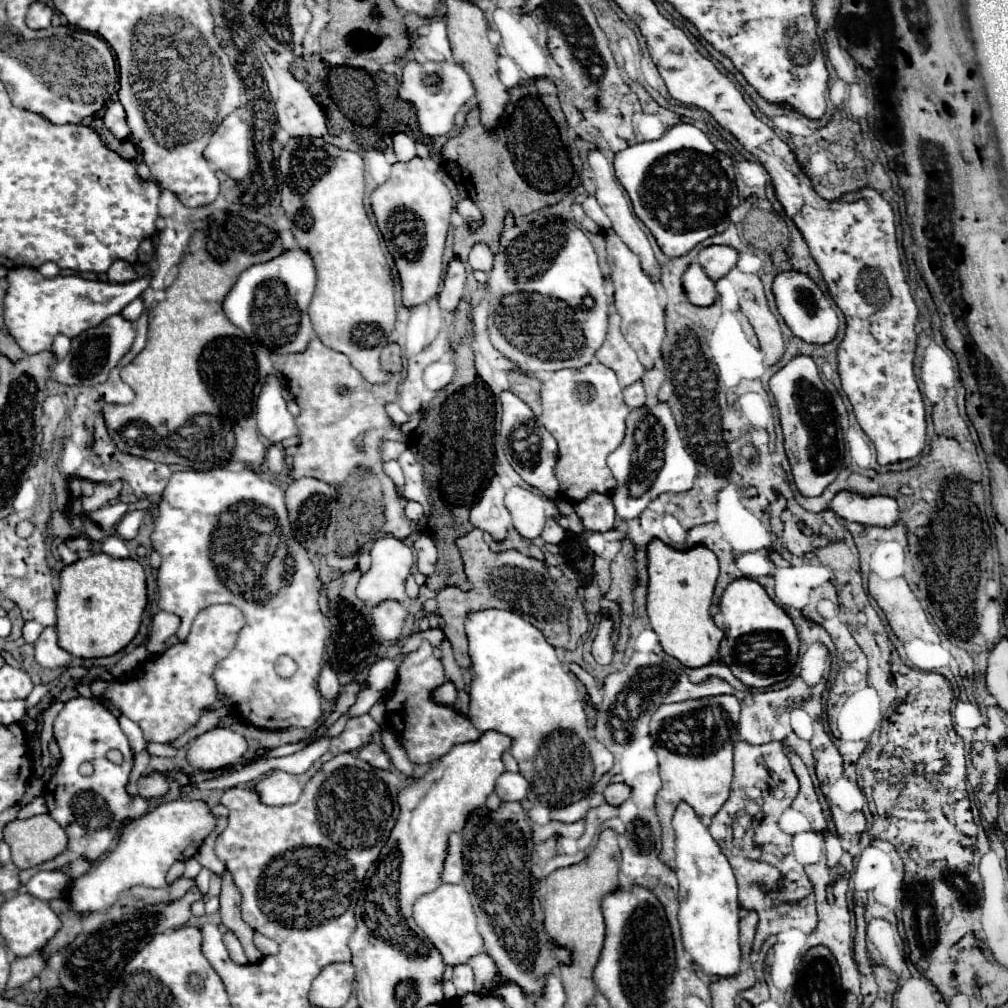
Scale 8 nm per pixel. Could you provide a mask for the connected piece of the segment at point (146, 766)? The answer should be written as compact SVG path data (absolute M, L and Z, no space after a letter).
M142 750L142 752L138 752L138 754L134 756L134 770L132 770L130 784L128 784L128 792L130 792L130 794L138 794L138 792L136 792L136 780L150 770L150 758L152 758L152 756L148 754L148 750Z

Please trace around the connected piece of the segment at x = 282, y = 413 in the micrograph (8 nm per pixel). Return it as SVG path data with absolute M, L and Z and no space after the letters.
M270 376L258 398L258 408L256 408L258 432L270 444L278 444L298 434L294 418L286 410L286 400L282 398L282 390L284 390L282 382L276 376Z

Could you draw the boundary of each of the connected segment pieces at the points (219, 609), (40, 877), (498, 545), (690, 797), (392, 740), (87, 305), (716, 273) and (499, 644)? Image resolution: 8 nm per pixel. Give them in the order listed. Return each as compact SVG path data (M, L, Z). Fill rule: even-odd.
M216 604L204 608L196 622L188 642L170 646L162 656L148 664L136 678L130 680L112 680L92 682L90 690L96 696L108 698L116 708L122 710L126 718L136 722L144 732L146 742L170 742L192 728L202 710L216 702L216 684L212 680L212 670L216 662L226 658L238 638L238 632L244 626L242 612L232 604Z
M40 872L36 874L26 886L24 890L40 900L52 900L52 898L64 898L66 888L68 888L70 878L64 876L62 872Z
M512 528L512 530L508 530L508 536L506 536L502 542L496 542L490 534L484 534L484 540L486 540L486 544L490 546L490 550L494 550L494 552L504 552L504 550L514 548L514 550L518 550L518 552L526 554L526 556L532 556L532 558L544 560L542 550L540 550L538 546L534 546L530 540L522 538L514 528Z
M712 696L712 698L700 698L692 702L678 702L678 704L664 704L652 714L650 722L650 734L656 738L656 754L660 762L660 778L662 788L656 794L656 810L662 824L662 854L660 860L664 864L670 864L674 860L674 842L672 842L672 816L680 802L686 802L694 808L694 812L704 816L714 816L722 804L728 800L730 784L732 784L732 750L734 750L734 738L736 738L736 726L740 716L740 702L734 696Z
M382 728L382 746L384 750L388 752L392 764L406 776L412 776L412 770L414 770L414 764L408 760L406 756L406 750L402 748L402 744L398 742L396 734L390 730L390 728Z
M12 268L6 278L10 286L4 298L4 320L10 334L18 340L26 354L50 350L56 334L66 334L70 338L82 334L88 330L88 326L96 326L96 322L122 312L124 306L128 306L150 286L148 276L132 282L110 284L100 280L84 280L80 276L44 278L34 268Z
M708 246L700 250L698 264L712 280L720 280L736 264L736 258L738 258L738 252L730 246Z
M478 610L468 612L464 618L468 636L468 654L472 658L470 682L470 722L484 733L488 730L502 732L512 738L510 754L520 766L520 774L528 780L528 800L542 802L550 808L562 808L588 796L594 784L612 768L610 750L588 734L584 700L576 688L574 678L564 670L544 634L526 622L520 614L510 610Z

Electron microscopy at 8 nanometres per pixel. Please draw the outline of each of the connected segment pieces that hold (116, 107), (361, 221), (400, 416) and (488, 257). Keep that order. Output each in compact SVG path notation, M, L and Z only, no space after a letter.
M112 102L104 114L104 126L120 140L126 140L130 136L130 128L126 124L126 112L120 102Z
M294 138L284 144L280 154L280 206L292 222L292 234L298 248L308 250L316 268L316 292L308 306L314 332L320 342L340 354L346 354L360 376L372 384L388 382L392 374L380 366L380 352L388 344L388 336L396 322L396 298L394 280L384 258L380 230L370 222L364 208L364 162L356 152L340 150L322 138Z
M386 404L386 412L388 412L388 416L392 418L392 422L394 424L402 424L402 422L406 422L408 420L408 414L404 414L402 410L400 410L400 406L398 404Z
M476 244L468 256L468 264L472 266L472 270L482 270L482 272L492 270L492 260L494 254L486 244Z

